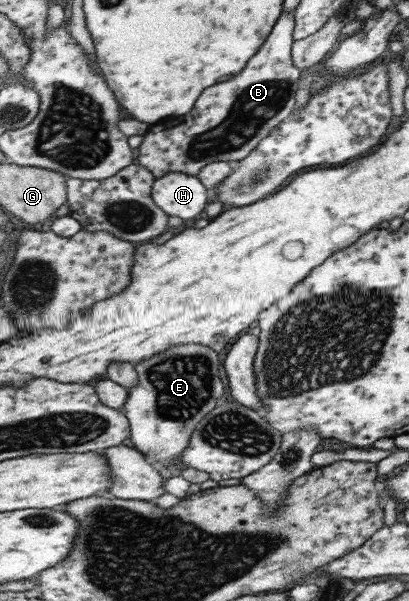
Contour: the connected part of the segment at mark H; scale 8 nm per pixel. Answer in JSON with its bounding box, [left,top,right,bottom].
[152,172,208,220]

